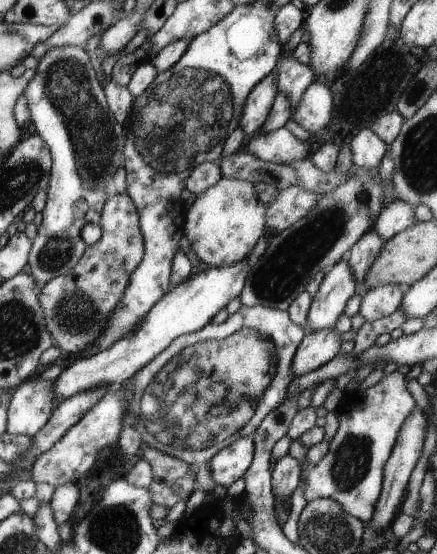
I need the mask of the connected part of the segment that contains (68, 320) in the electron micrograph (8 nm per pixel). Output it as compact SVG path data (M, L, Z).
M113 194L109 196L100 211L99 223L102 234L97 241L86 246L78 262L66 274L51 278L42 285L38 293L38 302L44 313L46 328L52 337L53 345L63 353L83 353L91 342L103 331L111 310L118 304L123 290L127 285L132 269L141 261L144 249L140 235L138 213L131 198L126 195Z

